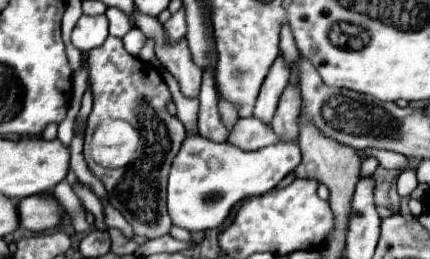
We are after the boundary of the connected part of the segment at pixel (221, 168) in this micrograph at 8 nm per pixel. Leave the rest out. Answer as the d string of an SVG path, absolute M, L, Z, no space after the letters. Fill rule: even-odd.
M200 135L186 137L168 177L168 215L188 231L206 231L222 225L230 207L276 187L300 163L296 143L276 143L258 151L242 151L230 143L212 143Z

